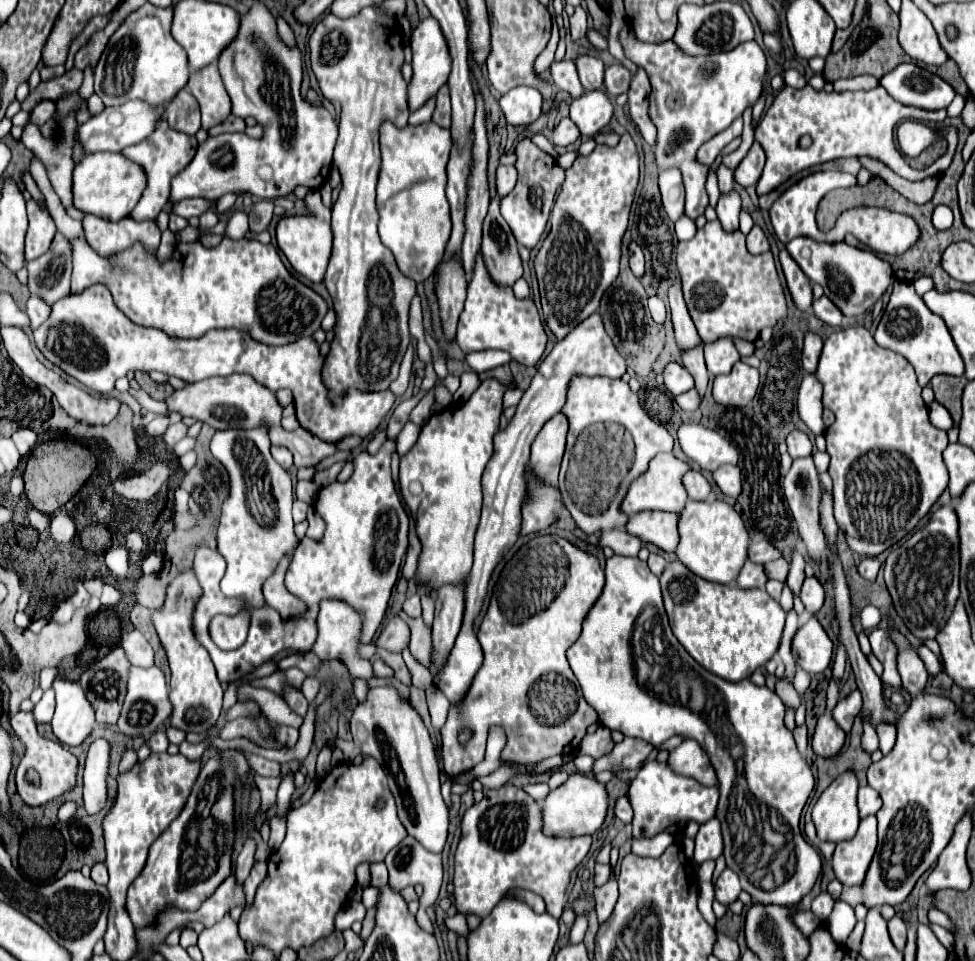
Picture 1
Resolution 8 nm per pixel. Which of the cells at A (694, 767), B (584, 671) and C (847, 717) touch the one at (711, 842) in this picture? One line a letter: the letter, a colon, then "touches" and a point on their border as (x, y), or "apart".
A: apart
B: touches (721, 833)
C: apart

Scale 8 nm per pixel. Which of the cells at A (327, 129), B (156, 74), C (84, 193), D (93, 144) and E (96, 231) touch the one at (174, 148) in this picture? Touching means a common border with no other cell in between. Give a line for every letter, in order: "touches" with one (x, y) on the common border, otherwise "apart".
A: touches (179, 173)
B: apart
C: touches (145, 176)
D: touches (144, 138)
E: touches (142, 219)

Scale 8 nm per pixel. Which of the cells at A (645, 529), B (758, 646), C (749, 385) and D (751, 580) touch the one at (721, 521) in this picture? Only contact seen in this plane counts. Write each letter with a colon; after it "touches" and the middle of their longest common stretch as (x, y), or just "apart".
A: touches (678, 532)
B: touches (702, 576)
C: apart
D: touches (739, 571)

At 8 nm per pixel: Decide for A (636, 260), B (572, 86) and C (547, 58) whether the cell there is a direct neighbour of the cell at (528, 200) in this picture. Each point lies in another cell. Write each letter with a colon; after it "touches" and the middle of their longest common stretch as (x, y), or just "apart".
A: apart
B: apart
C: apart

